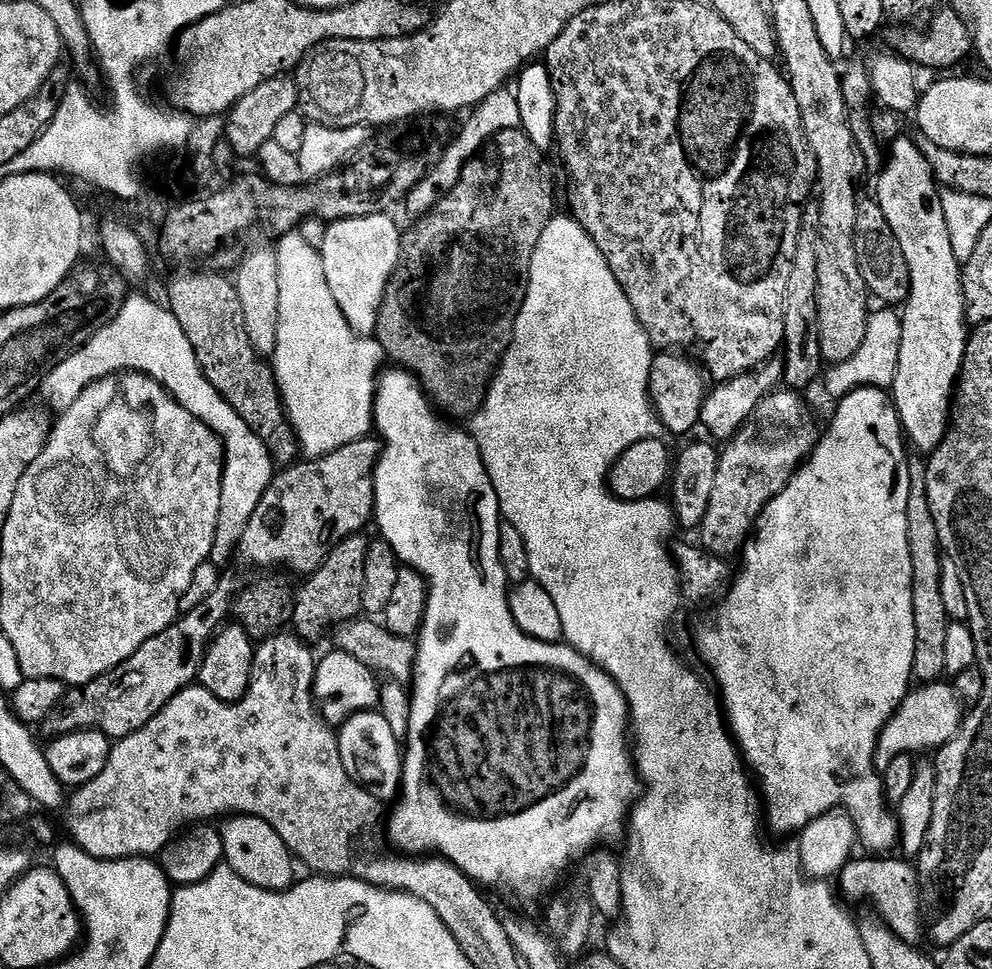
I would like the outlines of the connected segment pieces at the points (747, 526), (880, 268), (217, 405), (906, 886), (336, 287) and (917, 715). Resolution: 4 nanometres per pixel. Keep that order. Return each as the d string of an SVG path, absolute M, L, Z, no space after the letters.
M796 390L771 392L756 407L754 423L741 428L738 435L723 445L718 462L718 478L714 481L714 495L710 498L706 518L700 523L698 529L699 543L706 551L725 558L732 558L735 552L737 555L753 535L756 521L760 519L765 508L792 481L793 474L800 469L800 465L811 456L816 448L818 439L816 420L812 417L807 402L800 396L803 395Z
M861 199L856 209L858 218L854 222L854 246L858 250L858 266L869 293L884 304L903 305L911 288L906 254L902 254L902 246L898 246L898 238L894 238L894 230L890 230L890 222L886 222L886 214L882 214L882 206L876 199Z
M136 294L129 295L128 299L124 301L120 313L98 335L90 338L90 342L86 342L86 346L82 346L77 352L70 354L61 364L56 365L49 372L42 385L42 396L48 399L49 406L47 405L47 407L49 409L63 410L69 408L82 394L82 390L86 390L94 382L122 372L141 372L151 380L158 381L178 403L186 410L190 410L190 414L194 414L194 418L198 418L203 424L210 426L210 430L214 430L217 436L224 441L222 506L218 514L218 526L214 534L210 562L215 568L224 570L227 569L226 566L231 562L232 556L234 560L237 555L242 542L242 534L246 534L246 526L250 526L250 514L254 514L254 510L258 510L258 502L262 502L262 494L266 494L266 490L270 486L274 475L272 455L270 450L266 450L262 438L258 438L258 434L254 434L254 430L250 430L250 426L246 426L246 422L237 414L234 406L230 406L230 402L226 402L226 398L222 398L222 394L218 394L218 390L214 390L214 386L210 386L202 366L198 366L198 358L194 354L194 346L190 346L190 338L186 338L186 330L182 330L182 326L178 326L178 318L174 318L174 314L163 303L160 304L155 304L152 300L143 300Z
M853 858L848 861L845 868L840 871L838 883L839 891L845 897L856 900L865 896L876 907L875 915L888 925L902 942L919 945L920 939L926 936L926 920L922 915L922 901L920 899L920 878L915 867L912 868L907 859L888 860L892 858L868 858L872 860L859 860Z
M379 212L366 218L350 218L329 223L325 227L328 229L324 232L324 245L319 245L318 248L326 270L326 282L330 286L330 294L334 294L334 302L338 302L338 310L342 310L346 322L350 322L350 326L359 336L372 336L375 333L388 284L397 266L400 265L402 232L401 229L396 229L396 224L390 217L391 215Z
M928 682L909 691L900 708L892 715L892 721L880 733L880 744L876 748L877 765L886 766L895 756L932 752L945 748L960 733L966 716L962 699L951 683Z

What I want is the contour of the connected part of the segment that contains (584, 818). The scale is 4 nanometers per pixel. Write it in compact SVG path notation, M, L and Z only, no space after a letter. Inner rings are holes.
M385 371L376 385L374 428L377 433L380 431L378 436L383 444L380 460L376 464L374 524L380 527L379 535L392 547L401 565L413 568L423 576L428 584L428 601L424 625L420 628L416 644L416 671L410 685L410 730L402 748L404 776L400 779L397 808L393 810L392 817L386 820L388 836L393 846L401 848L404 851L401 853L409 857L424 858L435 854L439 859L449 860L455 868L476 881L481 889L497 888L500 892L513 892L520 900L536 900L543 894L544 886L562 879L564 871L575 860L583 861L597 846L612 846L608 844L625 839L630 806L635 805L642 788L642 780L630 751L628 699L600 665L587 660L575 648L568 647L564 642L547 644L530 638L514 622L514 614L510 614L508 605L508 575L500 561L500 503L482 462L480 447L472 435L460 429L463 427L437 415L419 380L412 373L392 371L396 372Z

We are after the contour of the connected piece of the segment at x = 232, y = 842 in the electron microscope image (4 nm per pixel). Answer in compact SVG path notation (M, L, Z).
M232 816L223 821L224 828L219 829L224 847L223 863L229 864L246 882L258 886L267 892L286 892L292 887L292 851L278 838L278 830L257 816Z

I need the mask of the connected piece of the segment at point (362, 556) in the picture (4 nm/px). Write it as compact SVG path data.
M361 534L346 538L326 558L324 565L303 581L301 588L299 585L292 624L295 635L301 640L320 640L332 627L343 626L364 612L362 586L366 582L366 550L370 543L369 537L366 537Z

